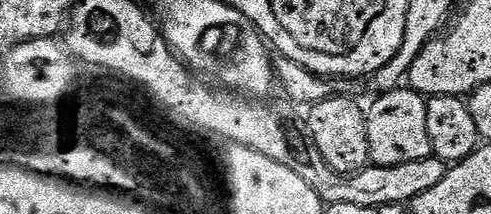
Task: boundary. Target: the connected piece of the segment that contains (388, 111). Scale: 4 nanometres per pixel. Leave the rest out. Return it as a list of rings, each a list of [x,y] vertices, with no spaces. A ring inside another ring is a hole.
[[[411,88],[389,90],[379,95],[380,99],[366,110],[368,120],[368,156],[377,166],[406,164],[410,160],[432,157],[430,136],[426,136],[425,95]]]

